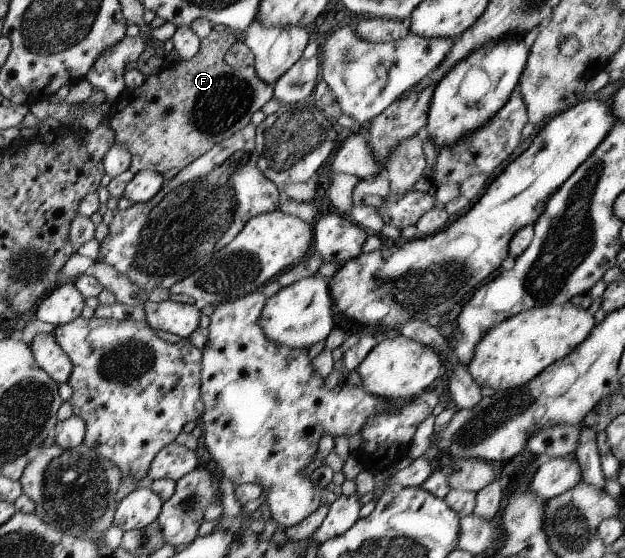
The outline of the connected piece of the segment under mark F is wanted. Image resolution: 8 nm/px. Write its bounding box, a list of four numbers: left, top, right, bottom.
[106,29,272,198]

